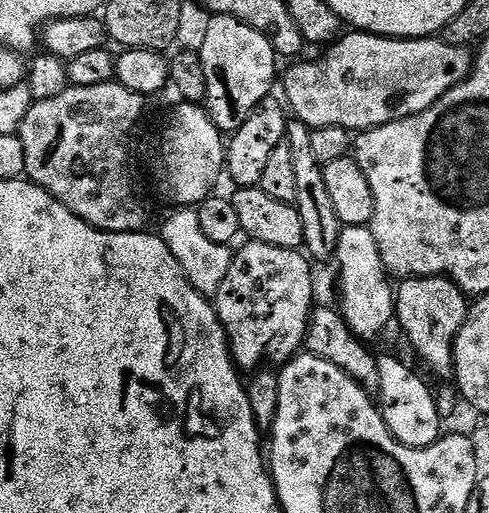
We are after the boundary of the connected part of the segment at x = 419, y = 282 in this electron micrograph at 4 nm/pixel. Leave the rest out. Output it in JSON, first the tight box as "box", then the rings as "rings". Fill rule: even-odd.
{"box":[395,276,470,379],"rings":[[[410,276],[402,279],[395,288],[395,324],[401,327],[409,348],[421,359],[421,364],[429,372],[434,372],[439,379],[450,379],[453,376],[453,343],[457,341],[459,330],[469,317],[470,301],[461,287],[446,276]]]}

